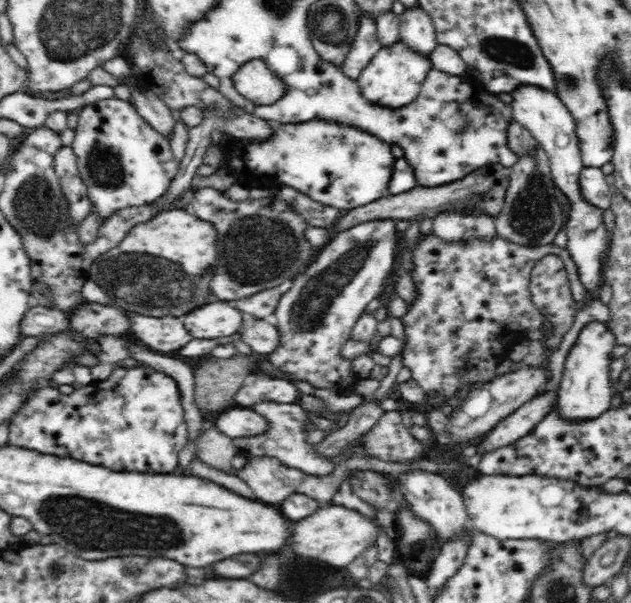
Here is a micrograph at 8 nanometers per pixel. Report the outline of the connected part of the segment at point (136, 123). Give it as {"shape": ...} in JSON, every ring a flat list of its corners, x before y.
{"shape":[[113,97,87,104,77,114,72,151,76,156,80,178,86,185,87,197,91,200,90,212,98,215,100,223,119,209,151,205,167,191,179,171,179,164,172,154,170,141,137,113,134,104]]}

